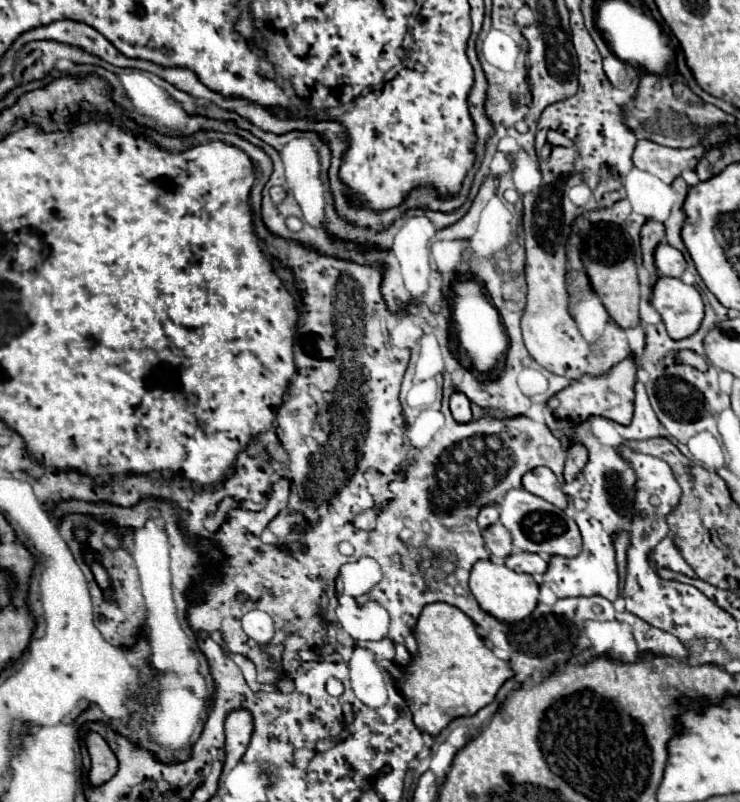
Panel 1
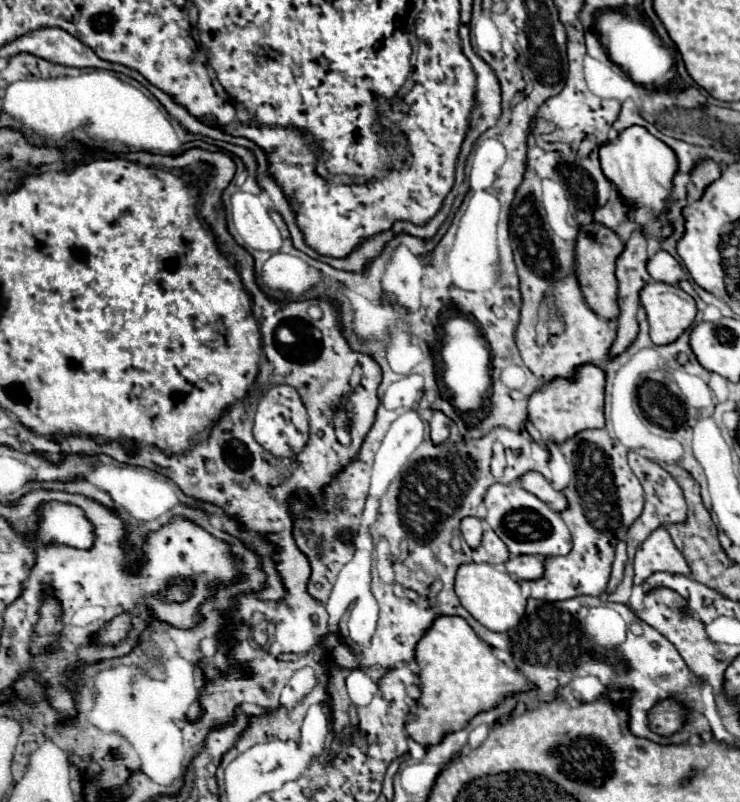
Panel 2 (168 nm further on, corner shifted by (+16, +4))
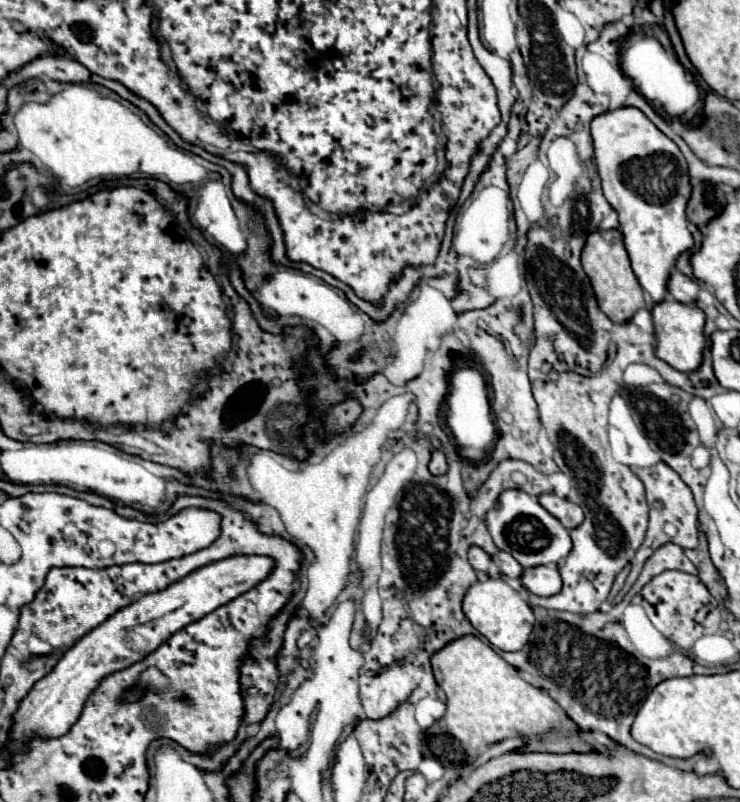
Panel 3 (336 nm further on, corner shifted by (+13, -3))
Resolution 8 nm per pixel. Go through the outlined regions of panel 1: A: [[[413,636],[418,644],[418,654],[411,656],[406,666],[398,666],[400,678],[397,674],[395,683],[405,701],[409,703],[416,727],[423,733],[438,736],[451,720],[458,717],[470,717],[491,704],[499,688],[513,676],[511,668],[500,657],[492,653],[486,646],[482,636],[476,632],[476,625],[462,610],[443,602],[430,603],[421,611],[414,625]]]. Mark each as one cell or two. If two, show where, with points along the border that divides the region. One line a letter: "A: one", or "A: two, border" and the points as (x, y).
A: one

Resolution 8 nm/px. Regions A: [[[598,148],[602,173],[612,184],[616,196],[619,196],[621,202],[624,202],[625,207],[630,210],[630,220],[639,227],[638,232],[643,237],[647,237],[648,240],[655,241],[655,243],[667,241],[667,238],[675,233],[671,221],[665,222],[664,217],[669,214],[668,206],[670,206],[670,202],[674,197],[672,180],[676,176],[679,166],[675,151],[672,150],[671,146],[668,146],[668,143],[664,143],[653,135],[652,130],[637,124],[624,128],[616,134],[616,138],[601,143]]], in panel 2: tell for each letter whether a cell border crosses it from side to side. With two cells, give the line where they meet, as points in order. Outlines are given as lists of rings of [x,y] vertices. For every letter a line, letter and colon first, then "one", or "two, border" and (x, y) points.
A: one

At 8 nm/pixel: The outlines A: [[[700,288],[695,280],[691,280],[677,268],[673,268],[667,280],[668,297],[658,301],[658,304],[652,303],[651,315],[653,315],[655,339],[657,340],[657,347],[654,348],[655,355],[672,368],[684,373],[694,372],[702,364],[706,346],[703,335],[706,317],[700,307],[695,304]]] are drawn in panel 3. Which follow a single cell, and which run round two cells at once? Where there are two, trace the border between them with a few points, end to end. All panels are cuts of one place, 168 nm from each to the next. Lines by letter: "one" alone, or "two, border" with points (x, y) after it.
A: two, border (668, 297), (680, 302), (694, 303)

